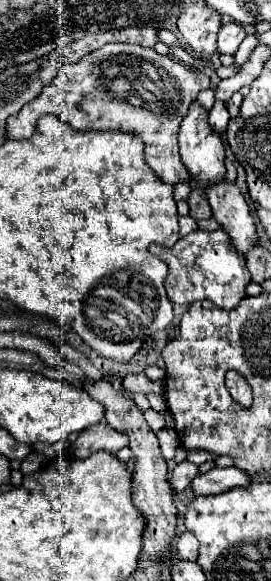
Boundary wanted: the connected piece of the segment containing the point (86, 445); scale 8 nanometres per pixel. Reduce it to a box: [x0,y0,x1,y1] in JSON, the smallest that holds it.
[72,422,128,458]

